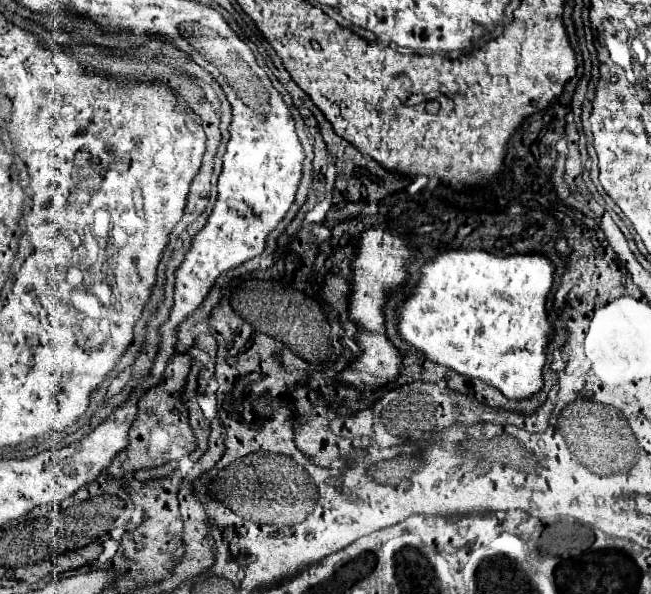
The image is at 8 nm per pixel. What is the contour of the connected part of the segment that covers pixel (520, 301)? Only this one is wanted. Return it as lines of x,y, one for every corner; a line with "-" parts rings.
447,250
423,266
419,284
399,304
399,334
429,360
489,382
509,400
533,398
543,390
545,350
553,338
545,302
554,272
551,260
539,253
499,258
483,250

